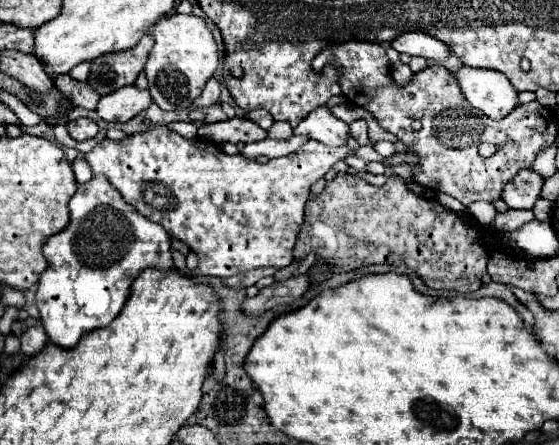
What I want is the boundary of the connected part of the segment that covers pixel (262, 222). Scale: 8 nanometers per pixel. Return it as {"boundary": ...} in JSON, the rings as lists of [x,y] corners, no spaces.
{"boundary":[[[157,126],[157,128],[151,128],[151,130],[145,130],[145,132],[139,132],[139,134],[133,134],[131,138],[123,138],[123,140],[101,140],[91,152],[85,154],[85,162],[91,166],[93,170],[93,176],[107,176],[107,180],[111,182],[111,186],[115,190],[119,190],[119,194],[123,196],[123,200],[127,204],[131,204],[133,208],[139,210],[139,214],[143,214],[145,218],[161,224],[167,234],[171,238],[177,238],[177,240],[183,240],[197,256],[199,256],[199,274],[205,274],[205,276],[219,276],[219,278],[229,278],[233,274],[241,274],[241,272],[247,272],[247,270],[253,270],[253,268],[259,268],[259,266],[275,266],[275,268],[283,268],[287,264],[291,264],[293,260],[293,246],[295,246],[295,240],[297,240],[297,230],[303,222],[303,210],[305,210],[305,204],[309,200],[309,192],[311,192],[311,186],[321,180],[339,160],[345,160],[347,156],[359,156],[363,158],[365,162],[380,162],[384,166],[389,167],[390,164],[384,162],[383,157],[378,154],[373,148],[359,148],[359,150],[351,150],[349,146],[325,146],[321,142],[313,142],[309,140],[305,146],[301,146],[297,152],[293,154],[287,154],[287,156],[281,156],[281,158],[273,158],[269,160],[267,164],[259,164],[255,160],[247,160],[243,158],[241,154],[237,156],[229,156],[225,154],[223,150],[217,150],[217,146],[209,140],[201,140],[201,138],[193,138],[193,140],[187,140],[183,136],[179,136],[177,132],[169,130],[167,126]]]}

